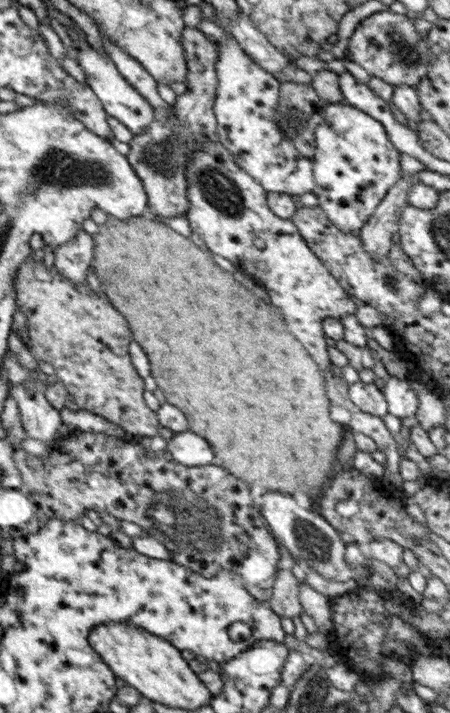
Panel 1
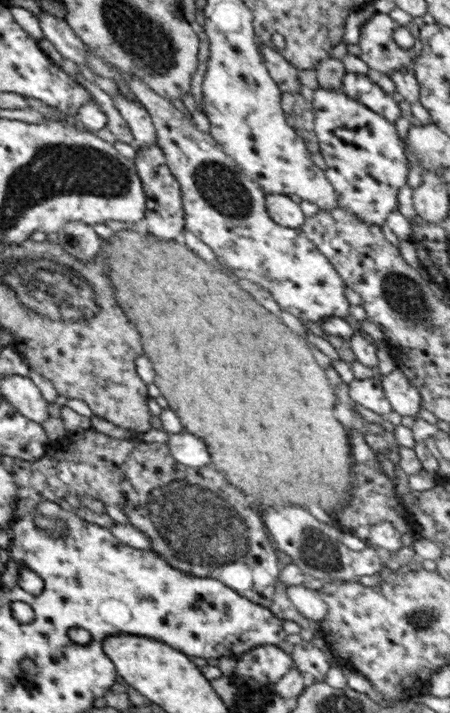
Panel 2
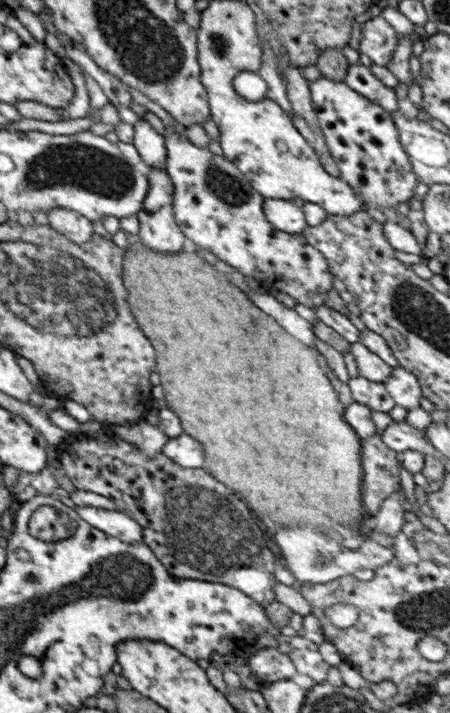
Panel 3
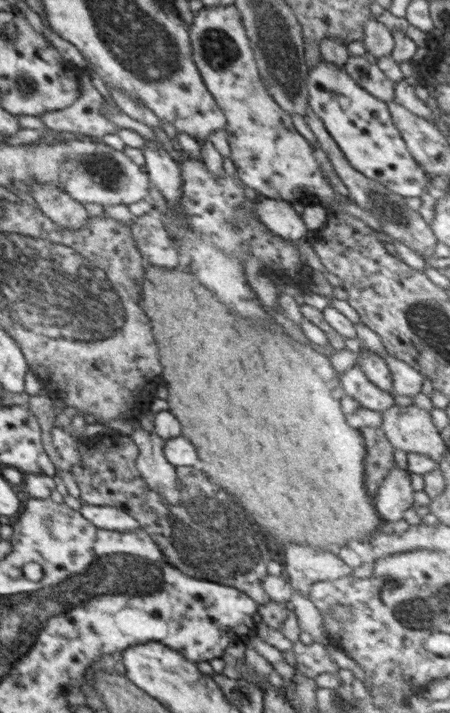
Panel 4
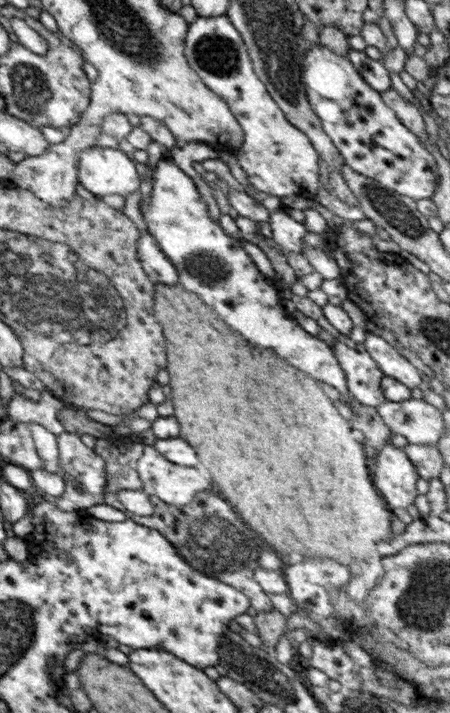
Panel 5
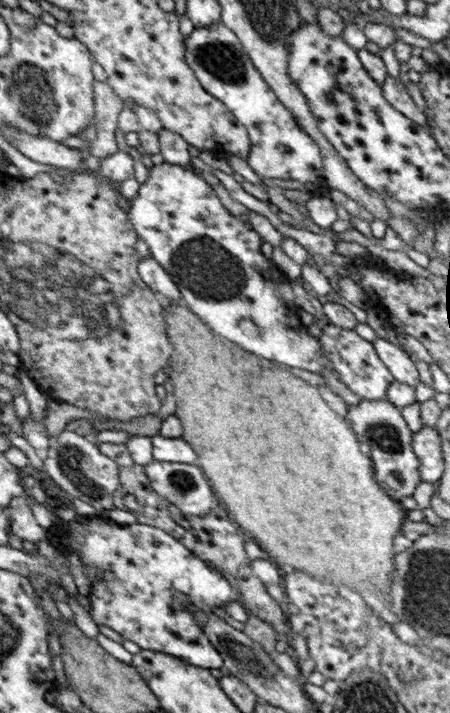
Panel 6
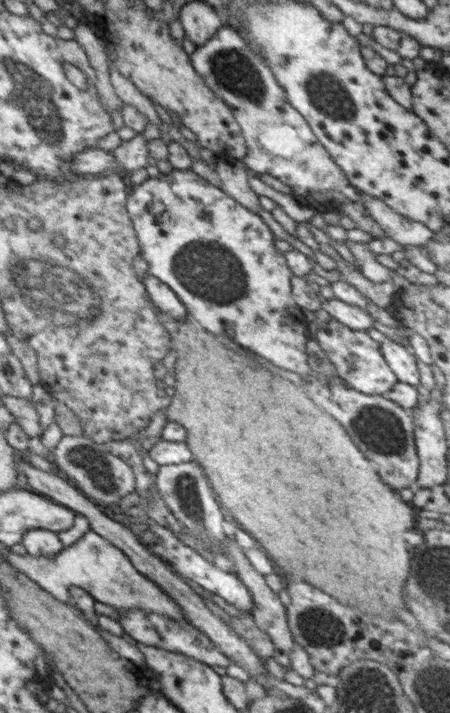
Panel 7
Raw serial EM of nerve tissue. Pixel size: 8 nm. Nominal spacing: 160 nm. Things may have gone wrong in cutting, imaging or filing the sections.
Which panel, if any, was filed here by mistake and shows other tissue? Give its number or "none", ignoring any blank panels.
none

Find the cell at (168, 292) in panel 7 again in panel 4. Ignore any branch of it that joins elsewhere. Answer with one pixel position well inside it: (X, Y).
(158, 249)

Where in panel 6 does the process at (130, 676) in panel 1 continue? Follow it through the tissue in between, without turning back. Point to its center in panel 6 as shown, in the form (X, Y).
(190, 694)

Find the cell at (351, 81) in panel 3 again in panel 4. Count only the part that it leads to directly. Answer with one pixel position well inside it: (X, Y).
(369, 76)

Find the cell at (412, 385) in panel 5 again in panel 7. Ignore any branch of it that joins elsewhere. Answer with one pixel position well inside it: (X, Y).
(403, 363)

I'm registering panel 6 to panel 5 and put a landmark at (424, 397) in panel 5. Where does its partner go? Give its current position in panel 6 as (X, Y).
(424, 397)

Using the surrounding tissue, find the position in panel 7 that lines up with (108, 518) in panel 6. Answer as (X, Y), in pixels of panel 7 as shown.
(108, 518)

